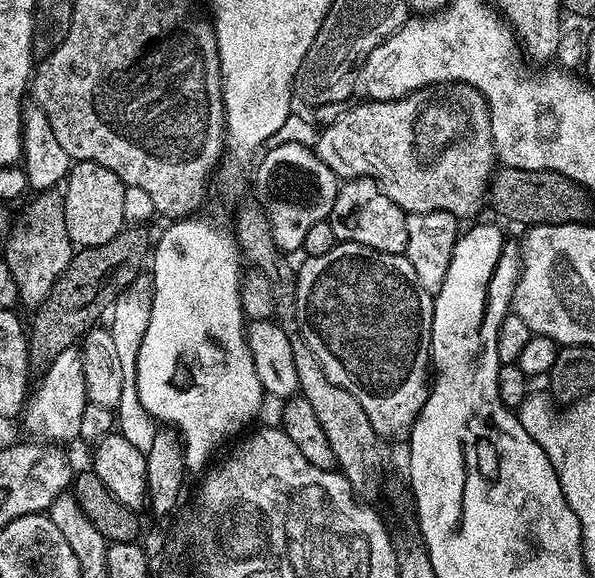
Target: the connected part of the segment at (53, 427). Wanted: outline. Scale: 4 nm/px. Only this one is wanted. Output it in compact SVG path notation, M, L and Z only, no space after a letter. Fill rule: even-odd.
M69 348L53 358L40 373L41 381L28 393L23 407L25 428L30 437L41 442L77 440L81 435L79 422L83 422L83 410L87 403L85 379L83 378L80 351Z

